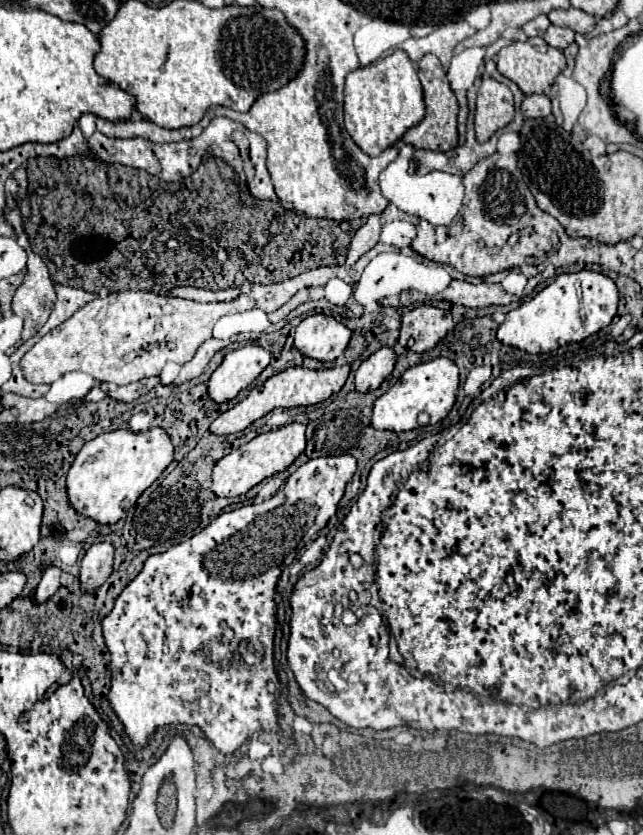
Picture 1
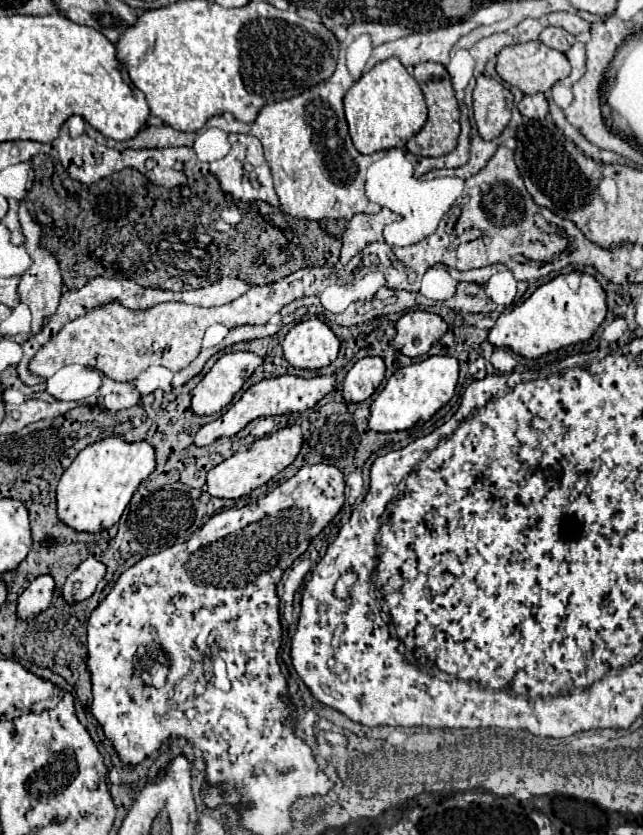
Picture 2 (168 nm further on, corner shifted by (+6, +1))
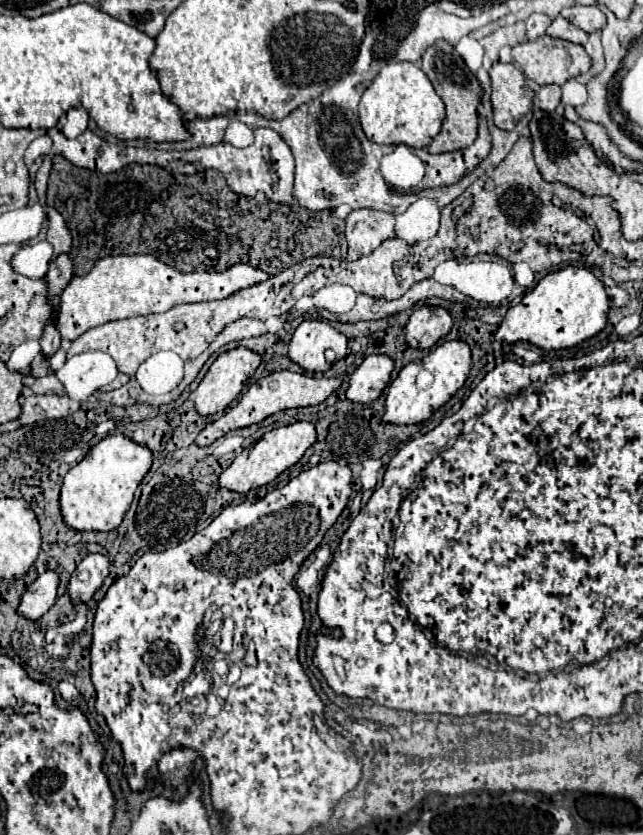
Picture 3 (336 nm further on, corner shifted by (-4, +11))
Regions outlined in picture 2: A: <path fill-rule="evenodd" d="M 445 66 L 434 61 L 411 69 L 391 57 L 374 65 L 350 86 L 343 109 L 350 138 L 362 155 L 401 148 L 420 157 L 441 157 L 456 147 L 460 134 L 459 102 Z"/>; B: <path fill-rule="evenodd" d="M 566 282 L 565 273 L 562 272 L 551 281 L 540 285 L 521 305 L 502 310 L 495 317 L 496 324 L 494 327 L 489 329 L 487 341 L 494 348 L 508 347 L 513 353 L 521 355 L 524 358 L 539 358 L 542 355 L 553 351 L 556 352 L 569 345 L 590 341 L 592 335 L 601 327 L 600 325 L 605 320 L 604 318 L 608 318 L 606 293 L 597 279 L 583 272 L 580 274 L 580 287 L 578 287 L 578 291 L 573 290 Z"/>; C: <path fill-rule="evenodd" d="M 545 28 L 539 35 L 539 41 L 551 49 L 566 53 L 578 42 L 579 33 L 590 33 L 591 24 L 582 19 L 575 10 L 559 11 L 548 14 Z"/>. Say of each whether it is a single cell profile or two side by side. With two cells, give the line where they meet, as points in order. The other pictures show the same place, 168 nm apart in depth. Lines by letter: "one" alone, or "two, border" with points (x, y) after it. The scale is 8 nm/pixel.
A: two, border (411, 70), (413, 78), (417, 82), (424, 98), (426, 120), (406, 142), (405, 149)
B: one
C: two, border (546, 24), (549, 23), (564, 28), (577, 37)

